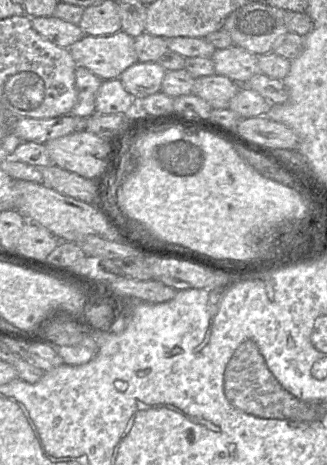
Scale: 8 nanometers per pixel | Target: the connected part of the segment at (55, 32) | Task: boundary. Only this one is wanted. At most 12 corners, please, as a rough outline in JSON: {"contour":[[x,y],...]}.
{"contour":[[54,16],[33,17],[37,33],[62,48],[85,36],[79,25]]}

